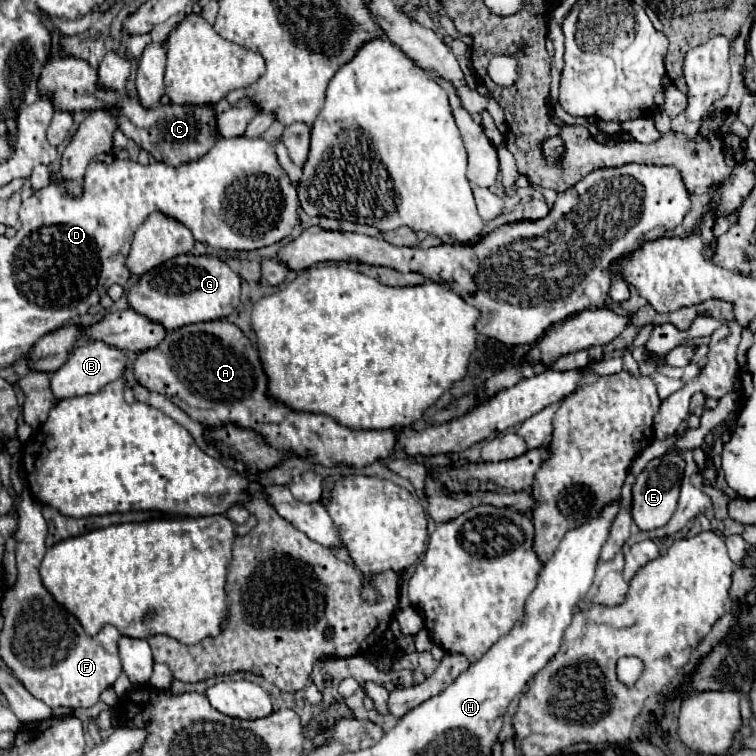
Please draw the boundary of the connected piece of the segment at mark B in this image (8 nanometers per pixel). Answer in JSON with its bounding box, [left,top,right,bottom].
[49,341,125,399]

